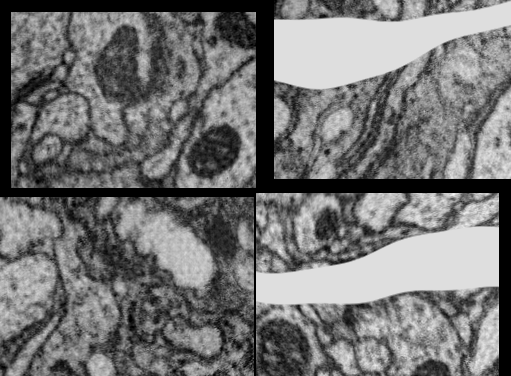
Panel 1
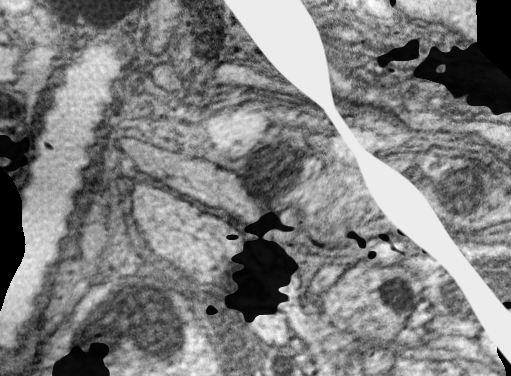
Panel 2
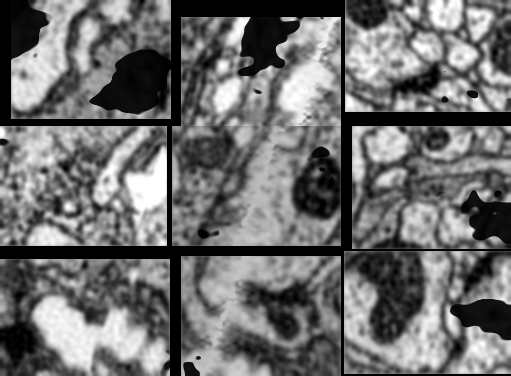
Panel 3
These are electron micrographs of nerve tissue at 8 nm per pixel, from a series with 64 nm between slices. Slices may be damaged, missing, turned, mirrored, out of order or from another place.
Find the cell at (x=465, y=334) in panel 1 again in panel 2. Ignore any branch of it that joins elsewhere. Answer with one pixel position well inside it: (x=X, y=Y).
(x=325, y=277)

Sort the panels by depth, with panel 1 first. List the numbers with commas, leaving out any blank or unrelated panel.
1, 3, 2

